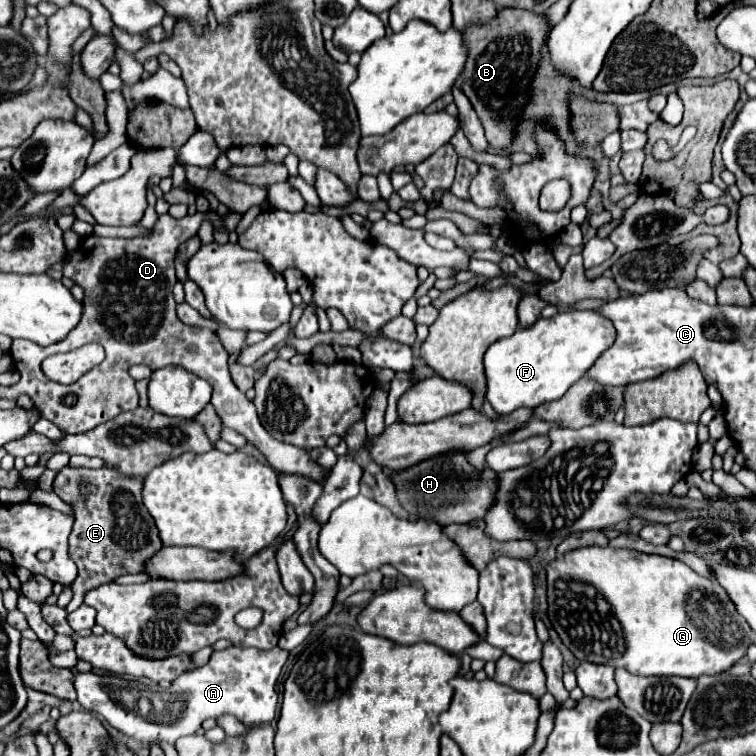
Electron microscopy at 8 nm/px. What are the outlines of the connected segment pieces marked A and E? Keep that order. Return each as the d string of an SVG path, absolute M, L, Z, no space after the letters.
M229 647L215 651L207 665L183 673L169 689L157 683L127 681L113 675L99 677L95 673L77 673L77 701L87 711L103 715L121 733L143 743L153 743L155 739L175 743L179 737L195 733L205 719L221 715L233 715L247 727L261 727L275 719L275 681L287 657L289 651L281 647L267 651L257 647Z
M63 467L53 483L55 493L75 509L75 527L69 539L69 555L79 567L77 579L71 583L73 599L67 605L67 611L75 611L83 603L83 595L89 589L95 589L107 581L113 581L117 575L125 573L141 573L141 565L145 559L149 559L155 551L159 551L161 539L157 525L153 523L153 517L149 515L147 507L143 505L141 491L143 491L143 479L123 479L123 475L115 475L111 469L69 469Z

